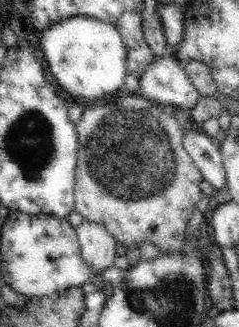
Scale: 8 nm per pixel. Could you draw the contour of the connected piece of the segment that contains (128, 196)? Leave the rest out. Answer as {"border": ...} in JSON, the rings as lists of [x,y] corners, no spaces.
{"border":[[[122,92],[103,103],[89,105],[83,109],[75,126],[79,151],[73,210],[85,220],[104,224],[117,243],[130,247],[152,241],[162,252],[180,252],[196,203],[204,196],[200,190],[203,175],[184,146],[186,127],[178,123],[170,109],[141,94],[129,92]]]}

